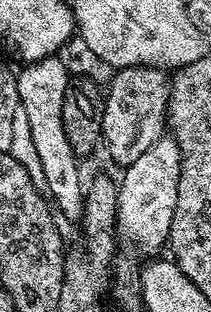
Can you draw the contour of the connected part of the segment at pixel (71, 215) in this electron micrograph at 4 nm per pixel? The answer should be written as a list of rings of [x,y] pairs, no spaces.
[[[60,56],[39,59],[37,62],[21,65],[20,68],[16,74],[20,109],[26,112],[26,120],[30,123],[30,136],[34,139],[38,160],[42,160],[42,176],[46,176],[47,197],[54,203],[61,219],[69,218],[70,221],[79,223],[84,216],[86,182],[80,179],[80,170],[76,167],[78,155],[74,148],[70,148],[70,140],[66,140],[66,132],[62,128],[62,100],[66,96],[70,73],[68,74]]]

